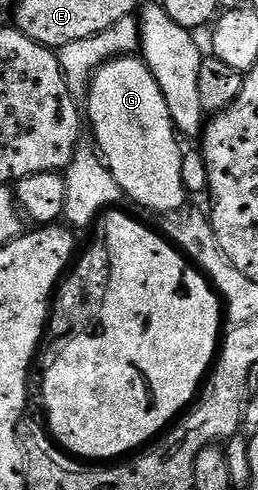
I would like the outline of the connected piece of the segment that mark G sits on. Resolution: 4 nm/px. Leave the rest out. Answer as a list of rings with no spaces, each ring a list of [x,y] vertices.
[[[121,56],[97,68],[88,85],[87,100],[86,120],[92,123],[95,147],[123,195],[159,214],[183,209],[184,152],[170,110],[166,110],[166,98],[162,98],[162,90],[143,59]]]

